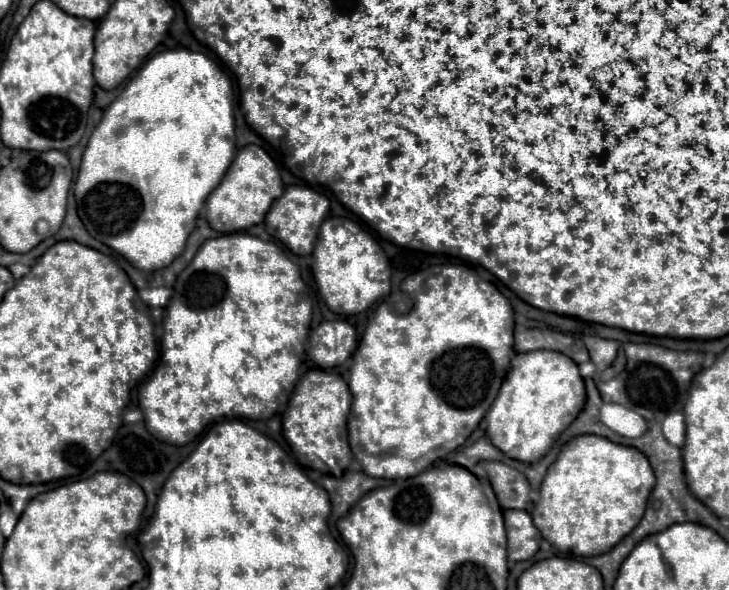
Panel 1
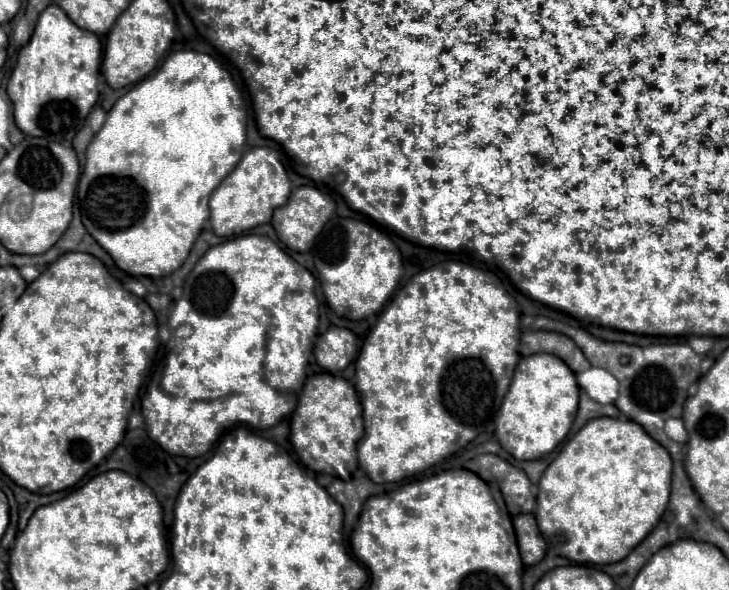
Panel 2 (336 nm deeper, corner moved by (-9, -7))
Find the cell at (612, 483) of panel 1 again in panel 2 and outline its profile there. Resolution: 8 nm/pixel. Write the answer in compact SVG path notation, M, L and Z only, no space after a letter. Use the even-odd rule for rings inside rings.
M592 418L560 450L538 482L534 516L548 548L576 564L624 560L658 524L670 498L672 458L628 418Z

